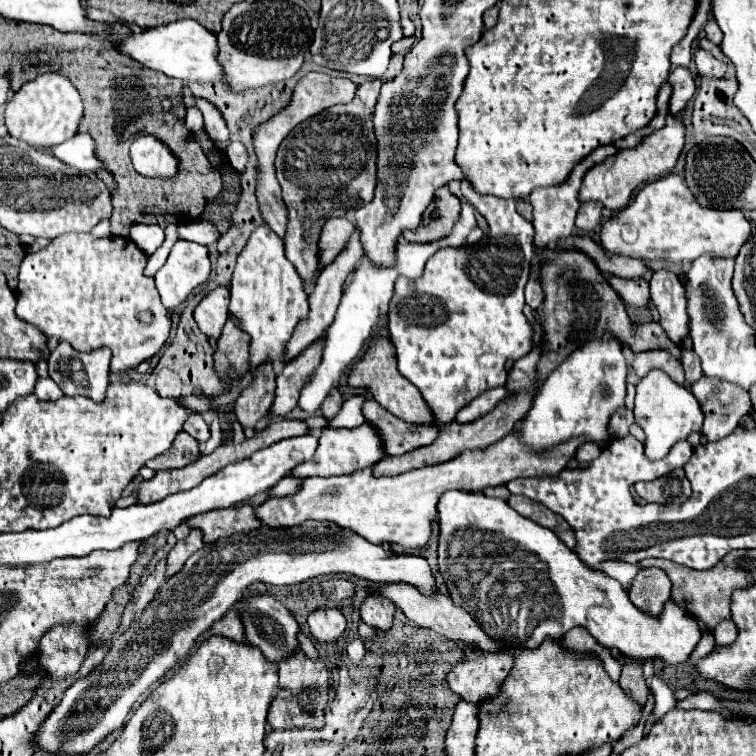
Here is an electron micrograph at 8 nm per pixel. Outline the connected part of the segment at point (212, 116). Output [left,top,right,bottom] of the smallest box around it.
[196,100,230,144]

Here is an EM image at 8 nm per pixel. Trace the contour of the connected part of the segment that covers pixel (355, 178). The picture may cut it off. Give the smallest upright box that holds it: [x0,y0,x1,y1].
[276,80,384,280]

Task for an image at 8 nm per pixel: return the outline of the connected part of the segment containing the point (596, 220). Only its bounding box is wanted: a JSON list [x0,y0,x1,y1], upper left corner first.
[576,202,602,232]

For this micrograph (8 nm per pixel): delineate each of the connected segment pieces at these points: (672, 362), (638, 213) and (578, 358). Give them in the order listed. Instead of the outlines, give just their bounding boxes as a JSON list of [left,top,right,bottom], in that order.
[[632,350,686,386],[600,174,752,264],[516,332,626,448]]

